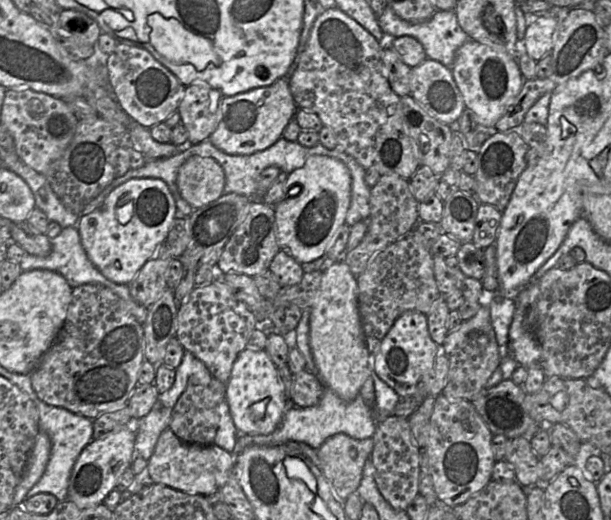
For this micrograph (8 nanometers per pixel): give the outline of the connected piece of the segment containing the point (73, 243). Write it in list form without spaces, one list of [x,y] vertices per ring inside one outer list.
[[[66,227],[61,230],[58,236],[51,239],[52,251],[46,257],[40,257],[35,255],[26,255],[24,259],[19,263],[21,270],[30,271],[36,269],[54,271],[62,275],[67,283],[72,287],[78,287],[84,284],[100,284],[111,289],[115,294],[122,298],[128,305],[129,310],[136,318],[136,320],[144,325],[148,308],[137,303],[130,294],[129,285],[117,284],[106,278],[90,261],[84,248],[82,247],[79,231],[76,227]]]

